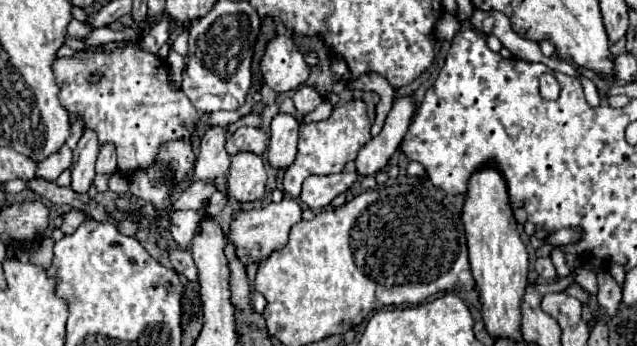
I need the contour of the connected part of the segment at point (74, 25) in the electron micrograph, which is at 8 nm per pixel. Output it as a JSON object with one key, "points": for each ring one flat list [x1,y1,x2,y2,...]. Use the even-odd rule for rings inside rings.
{"points":[[73,20,71,24,69,24,69,28,67,28,67,32,69,32,69,36,71,38,87,38,89,34,91,34,91,28,87,28,83,22,79,22,79,20]]}

